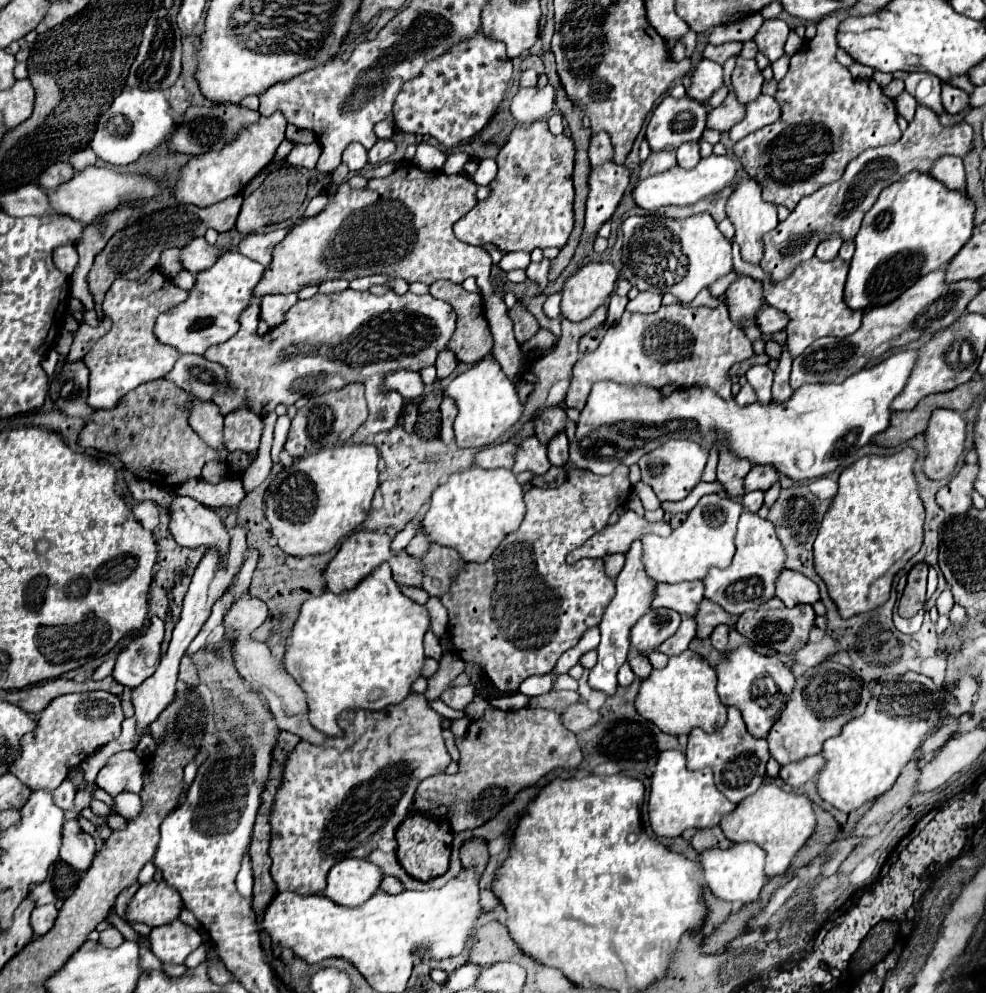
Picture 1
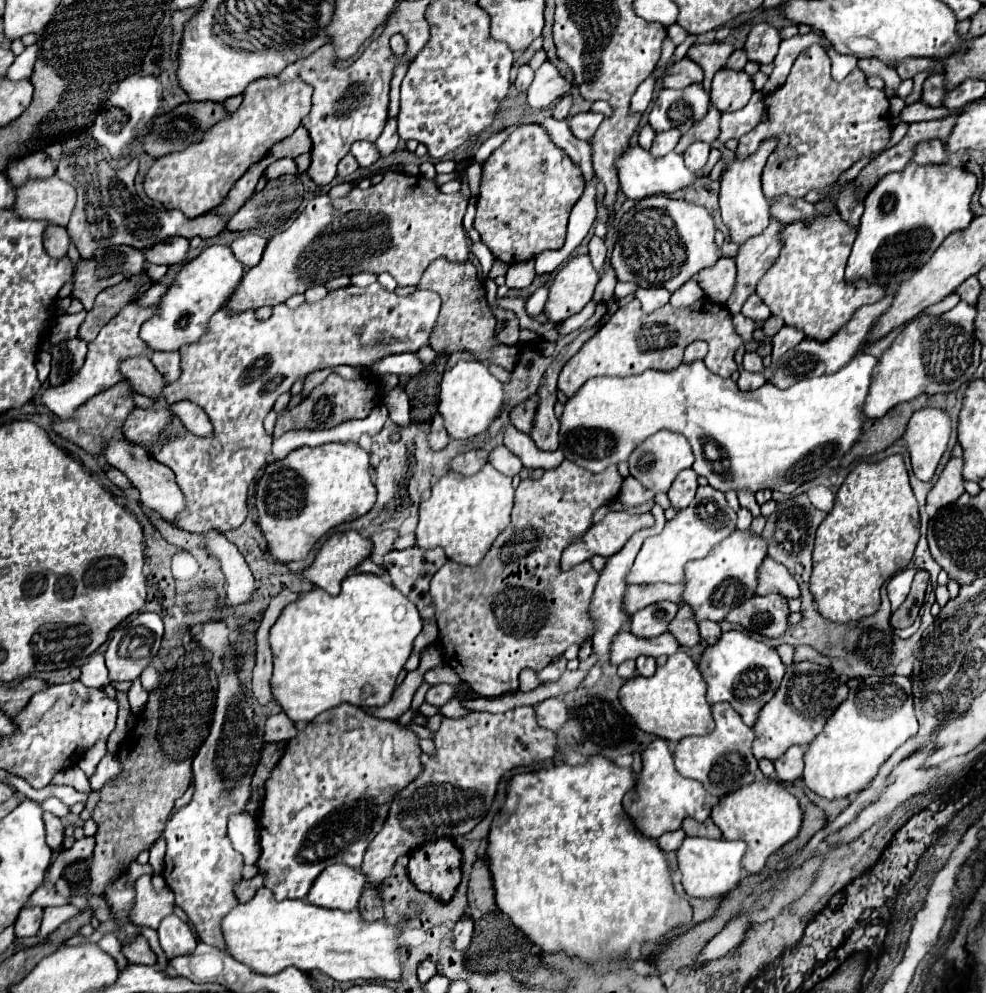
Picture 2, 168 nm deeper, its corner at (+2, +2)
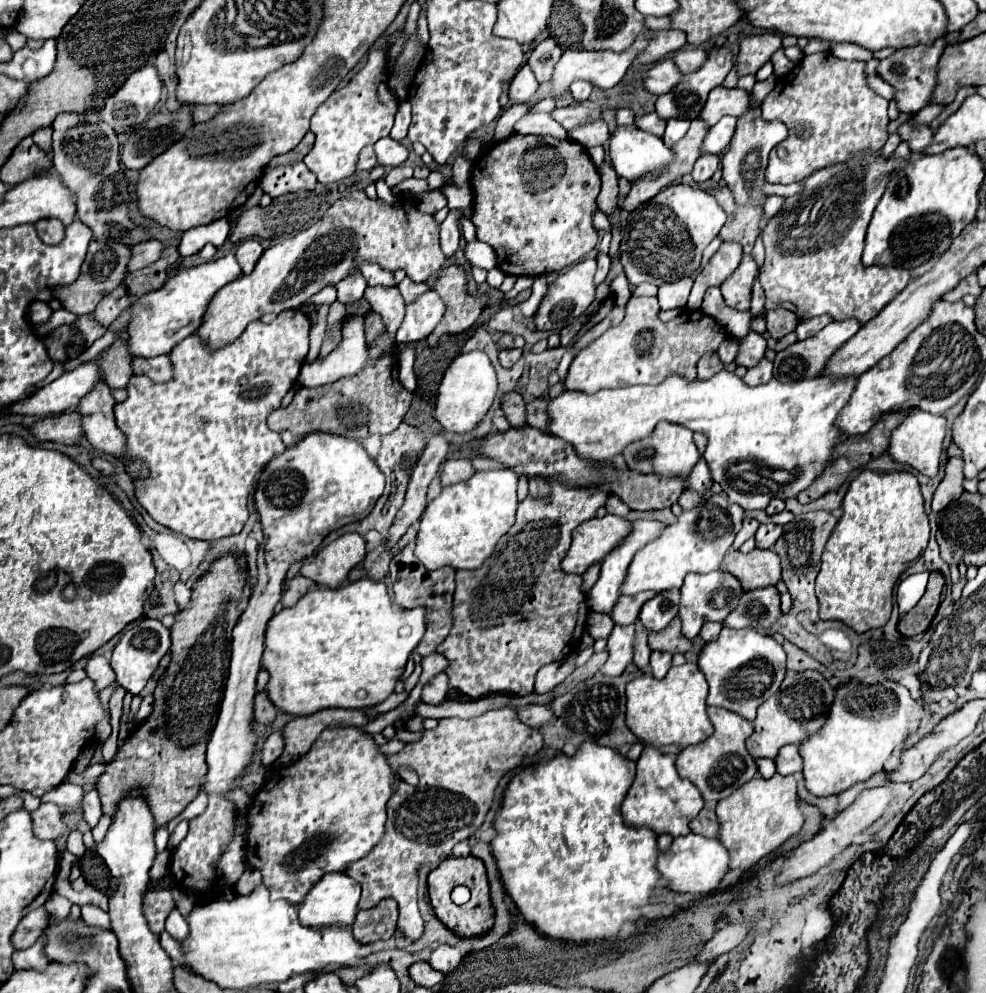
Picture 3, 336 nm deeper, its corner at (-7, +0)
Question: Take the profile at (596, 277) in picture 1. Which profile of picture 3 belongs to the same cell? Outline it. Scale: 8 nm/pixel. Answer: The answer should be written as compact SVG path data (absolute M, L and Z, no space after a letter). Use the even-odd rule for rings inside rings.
M589 257L573 265L567 273L563 273L549 285L549 291L543 297L539 311L535 313L535 325L539 331L561 331L563 327L571 325L577 317L581 317L587 311L587 307L595 299L595 289L597 289L597 285L593 283L595 271L597 271L597 261Z

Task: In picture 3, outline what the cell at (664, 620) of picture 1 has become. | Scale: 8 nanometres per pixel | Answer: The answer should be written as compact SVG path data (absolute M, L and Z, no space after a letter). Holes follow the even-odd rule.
M663 591L649 599L639 615L647 631L663 631L679 613L679 591Z

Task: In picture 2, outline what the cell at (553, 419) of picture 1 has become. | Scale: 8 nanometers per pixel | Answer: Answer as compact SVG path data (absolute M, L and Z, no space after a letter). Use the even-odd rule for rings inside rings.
M520 403L510 411L510 421L512 425L522 431L522 433L530 433L532 429L532 421L534 421L534 413L536 413L536 405L538 403Z

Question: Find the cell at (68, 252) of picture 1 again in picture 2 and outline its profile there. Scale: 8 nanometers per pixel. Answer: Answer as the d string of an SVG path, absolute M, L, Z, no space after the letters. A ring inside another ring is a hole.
M48 225L44 229L44 249L50 257L58 259L68 253L68 233L60 225Z

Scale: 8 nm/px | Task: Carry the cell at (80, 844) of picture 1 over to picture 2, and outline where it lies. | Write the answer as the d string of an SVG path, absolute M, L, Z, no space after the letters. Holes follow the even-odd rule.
M44 811L42 819L44 819L44 825L46 825L46 843L48 843L52 849L56 849L56 851L62 849L62 843L64 843L62 821L60 821L56 815L48 813L48 811Z

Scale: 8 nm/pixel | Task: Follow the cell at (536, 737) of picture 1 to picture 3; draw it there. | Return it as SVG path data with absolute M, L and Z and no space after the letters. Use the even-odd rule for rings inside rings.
M503 707L503 709L487 711L485 715L469 719L469 721L455 719L455 717L443 719L443 721L439 721L437 729L425 731L421 741L407 743L403 751L399 751L395 755L387 755L393 769L401 769L401 767L413 769L419 775L419 783L413 787L413 785L407 785L405 781L397 781L399 787L387 803L389 819L385 825L383 839L373 847L373 851L365 859L359 859L357 863L351 863L351 867L345 869L345 873L351 875L363 887L359 909L371 909L381 899L393 897L399 903L397 927L411 941L419 939L423 933L423 919L417 909L417 869L423 863L437 867L447 855L451 855L453 847L459 841L469 839L483 825L483 821L491 809L495 789L497 789L501 777L505 773L509 773L511 769L515 769L517 765L521 765L523 759L537 755L541 751L541 747L543 747L543 733L539 729L527 727L519 719L515 709Z

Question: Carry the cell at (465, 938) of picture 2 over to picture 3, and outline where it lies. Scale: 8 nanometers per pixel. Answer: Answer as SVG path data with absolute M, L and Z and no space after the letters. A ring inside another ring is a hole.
M447 943L443 945L437 945L429 963L437 969L437 971L443 971L443 973L449 973L453 969L457 969L457 965L461 963L463 959L463 953L457 949L457 947L451 947Z

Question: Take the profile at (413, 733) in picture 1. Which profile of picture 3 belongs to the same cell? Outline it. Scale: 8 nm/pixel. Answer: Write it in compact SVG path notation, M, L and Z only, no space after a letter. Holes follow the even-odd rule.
M353 725L327 727L303 757L273 771L271 779L251 799L247 813L247 861L263 873L263 885L271 891L271 897L299 905L325 873L343 871L367 857L385 835L387 801L395 791L395 781L387 755L379 749L373 735Z

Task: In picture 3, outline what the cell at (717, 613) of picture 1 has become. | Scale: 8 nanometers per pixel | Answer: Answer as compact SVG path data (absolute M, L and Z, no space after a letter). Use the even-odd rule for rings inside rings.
M675 617L663 631L649 633L649 647L657 651L667 651L667 653L687 653L691 651L693 643L683 635L679 617Z

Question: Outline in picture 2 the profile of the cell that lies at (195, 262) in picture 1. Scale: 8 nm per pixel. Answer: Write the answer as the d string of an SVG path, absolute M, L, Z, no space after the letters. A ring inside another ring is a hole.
M168 237L164 241L158 241L154 247L144 249L144 259L148 263L172 265L172 263L180 263L186 257L188 249L190 249L188 239L184 239L184 237Z

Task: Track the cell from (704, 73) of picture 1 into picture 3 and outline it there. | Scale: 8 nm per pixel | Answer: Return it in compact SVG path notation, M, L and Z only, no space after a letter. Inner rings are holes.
M663 59L661 63L653 65L647 73L643 73L645 87L655 95L663 95L667 91L673 91L685 77L687 75L675 67L673 59Z

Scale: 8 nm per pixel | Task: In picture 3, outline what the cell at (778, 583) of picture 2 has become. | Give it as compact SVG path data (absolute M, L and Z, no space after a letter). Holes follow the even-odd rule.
M753 549L747 555L743 555L741 551L729 551L721 567L733 573L747 591L777 585L781 581L781 561L777 553L769 549Z

